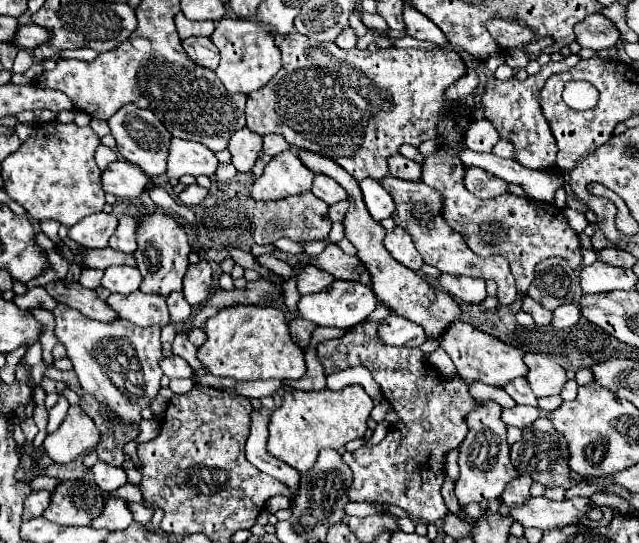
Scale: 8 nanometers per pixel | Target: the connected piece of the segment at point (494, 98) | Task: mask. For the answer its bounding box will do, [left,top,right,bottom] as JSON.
[483,55,581,169]

